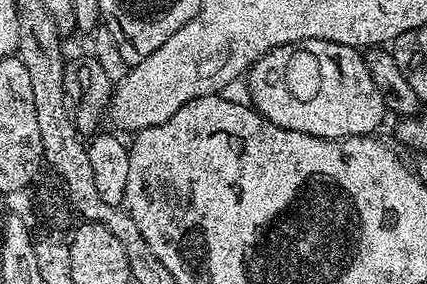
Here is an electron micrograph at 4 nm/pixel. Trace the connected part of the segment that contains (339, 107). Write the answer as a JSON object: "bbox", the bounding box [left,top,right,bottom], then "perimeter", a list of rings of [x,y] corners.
{"bbox":[246,41,383,141],"perimeter":[[[309,41],[294,45],[279,45],[257,59],[246,74],[250,104],[277,127],[301,131],[314,137],[338,141],[345,137],[366,137],[374,134],[383,121],[383,93],[373,83],[364,54],[358,49],[332,41]]]}

